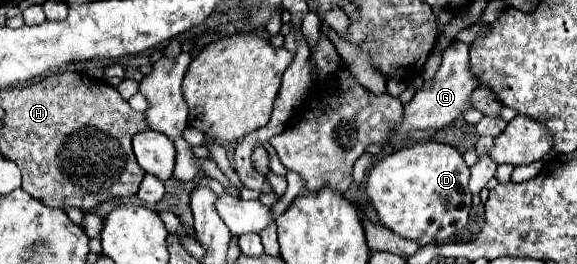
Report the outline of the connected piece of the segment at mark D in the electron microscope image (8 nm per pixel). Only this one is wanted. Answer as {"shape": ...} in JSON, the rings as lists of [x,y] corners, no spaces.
{"shape":[[[426,141],[402,147],[374,161],[368,173],[366,193],[384,227],[422,247],[428,243],[446,243],[466,225],[472,201],[468,177],[470,169],[454,147]]]}

